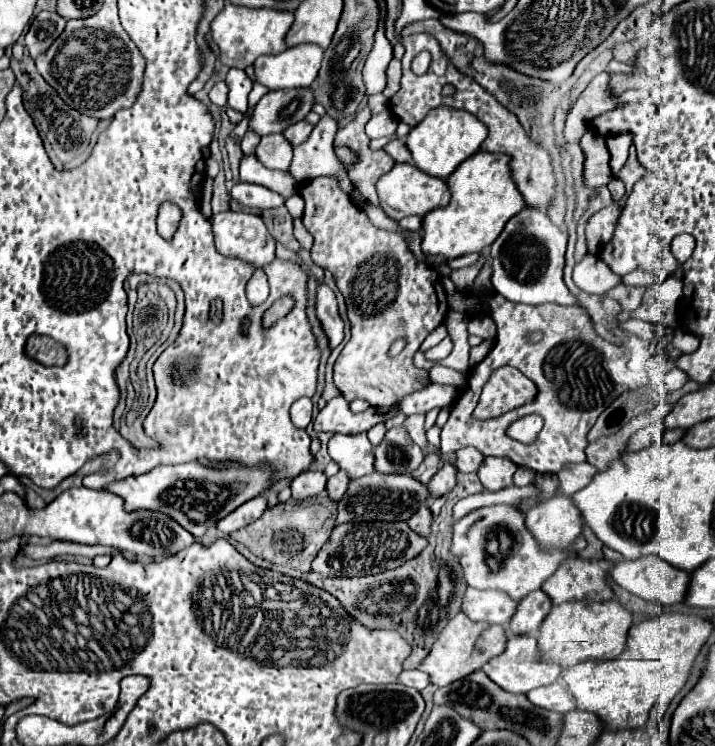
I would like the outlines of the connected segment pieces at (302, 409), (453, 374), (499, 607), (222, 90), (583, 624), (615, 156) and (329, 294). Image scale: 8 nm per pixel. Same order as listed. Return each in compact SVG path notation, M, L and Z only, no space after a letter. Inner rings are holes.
M308 397L298 399L298 401L290 407L290 417L292 417L294 427L306 429L306 425L308 425L310 419L312 419L312 401L310 401Z
M440 364L434 365L429 370L429 376L433 383L452 385L455 388L460 387L466 382L466 378L462 373Z
M468 587L462 599L462 611L472 621L486 621L504 625L510 621L510 617L516 611L516 601L510 601L508 595L502 595L502 591L480 591Z
M220 81L220 83L216 83L216 85L210 89L208 97L210 97L210 101L212 101L214 105L226 107L226 93L228 93L228 87L226 87L224 81Z
M618 601L606 603L564 603L552 607L538 629L538 653L544 663L572 667L584 661L614 659L622 653L626 633L632 625L632 615L620 607Z
M612 135L606 139L606 147L610 153L610 169L612 173L618 173L628 157L628 149L632 143L632 135Z
M318 283L316 289L316 317L328 337L328 345L330 349L338 347L344 339L344 323L338 315L338 305L336 305L336 297L334 291L326 285L326 283Z

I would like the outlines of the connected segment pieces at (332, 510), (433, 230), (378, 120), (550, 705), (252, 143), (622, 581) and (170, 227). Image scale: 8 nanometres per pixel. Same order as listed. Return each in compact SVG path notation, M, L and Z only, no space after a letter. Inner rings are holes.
M324 491L322 495L310 497L304 503L290 501L290 503L280 503L276 507L270 507L262 513L260 519L238 529L230 537L246 545L254 555L270 563L286 565L302 573L308 573L314 555L322 549L322 545L328 541L334 529L334 515L336 515L336 501L328 499Z
M478 151L462 161L454 175L446 179L452 193L450 203L442 209L430 211L422 217L422 251L426 255L440 255L444 259L462 257L468 253L480 253L492 245L500 235L506 221L524 207L524 199L510 179L508 157L500 153Z
M386 109L386 111L378 113L378 115L374 115L374 117L366 123L366 135L368 135L370 139L390 137L390 135L394 135L396 127L398 127L398 119L394 119L394 115L390 115L388 109Z
M562 681L538 687L538 689L530 691L530 693L526 693L526 697L536 707L542 707L542 709L548 709L548 711L566 713L566 711L576 707L572 695L568 693L568 689L566 689L566 685Z
M246 131L244 139L242 139L242 143L240 143L242 153L244 153L244 155L252 155L254 149L256 149L256 145L258 145L258 141L260 141L260 137L258 137L254 131Z
M648 555L648 557L640 557L634 561L622 559L618 561L612 571L610 577L626 591L630 591L632 595L646 599L646 601L658 601L662 605L672 605L672 603L680 603L682 601L682 591L686 591L686 583L690 581L690 573L686 571L678 571L676 567L670 567L666 561L658 559L656 555Z
M164 202L158 211L157 230L164 239L170 239L174 235L178 224L182 217L182 213L178 206L170 202Z

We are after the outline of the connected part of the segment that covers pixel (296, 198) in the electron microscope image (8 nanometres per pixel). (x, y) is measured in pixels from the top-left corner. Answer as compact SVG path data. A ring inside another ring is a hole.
M296 193L290 199L286 199L286 207L294 219L300 219L304 215L304 199Z

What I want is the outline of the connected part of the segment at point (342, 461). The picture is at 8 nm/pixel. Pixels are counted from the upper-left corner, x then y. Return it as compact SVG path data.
M366 433L332 435L328 441L328 453L350 479L358 479L374 471L374 449Z

